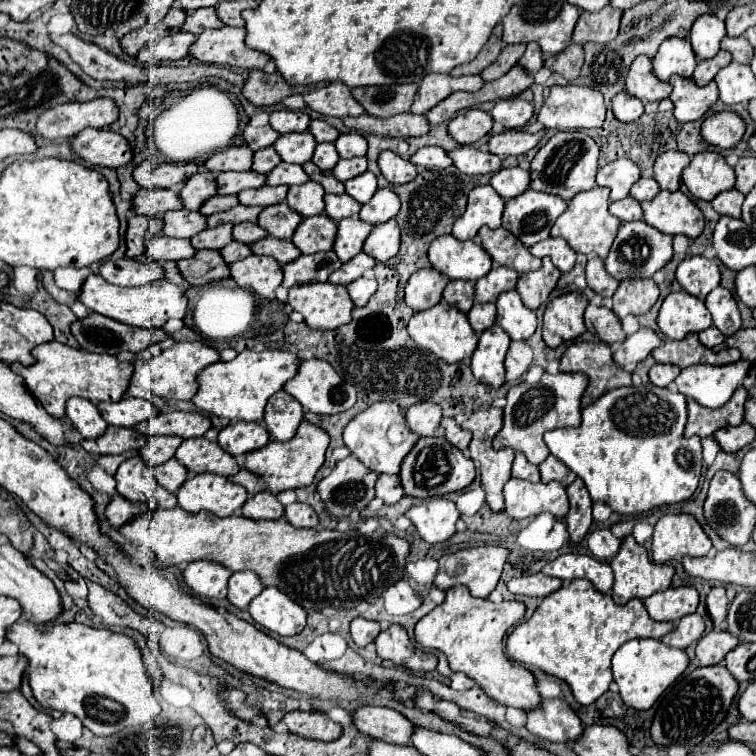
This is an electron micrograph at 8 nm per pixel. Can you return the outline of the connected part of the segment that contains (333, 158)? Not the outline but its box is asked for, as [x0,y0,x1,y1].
[312,144,340,172]

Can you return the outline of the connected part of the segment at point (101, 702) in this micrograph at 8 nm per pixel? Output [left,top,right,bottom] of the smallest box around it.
[8,622,160,736]

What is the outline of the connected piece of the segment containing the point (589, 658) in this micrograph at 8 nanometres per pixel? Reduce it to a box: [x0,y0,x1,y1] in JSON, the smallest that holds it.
[506,580,674,706]

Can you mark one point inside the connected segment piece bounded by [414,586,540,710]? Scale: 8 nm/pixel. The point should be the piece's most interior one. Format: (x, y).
(469, 630)

